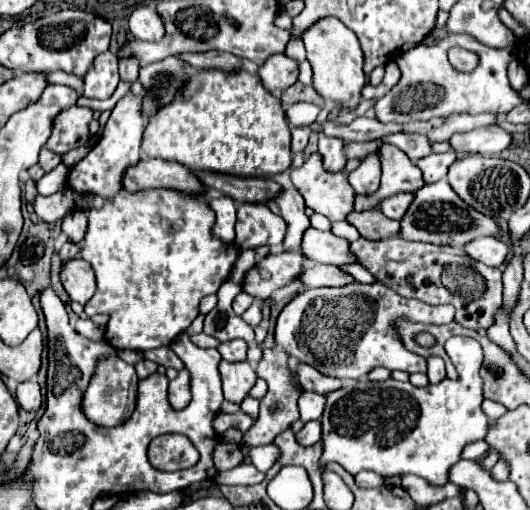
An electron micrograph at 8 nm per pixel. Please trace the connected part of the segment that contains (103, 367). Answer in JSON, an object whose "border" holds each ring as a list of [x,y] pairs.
{"border":[[[117,356],[101,360],[99,366],[97,366],[97,372],[95,372],[87,392],[85,392],[83,412],[97,426],[117,426],[117,424],[123,424],[135,410],[137,382],[139,382],[139,378],[137,378],[135,368],[131,364],[123,362]]]}

